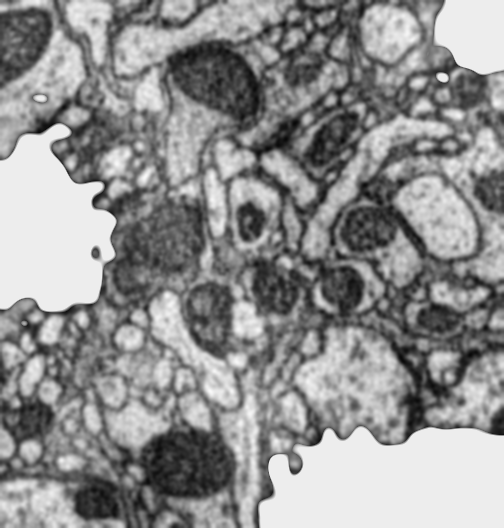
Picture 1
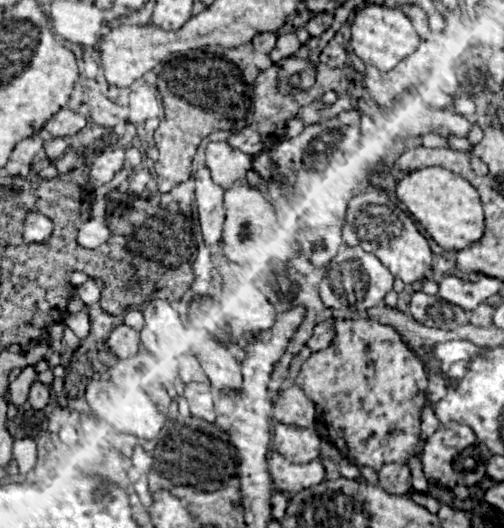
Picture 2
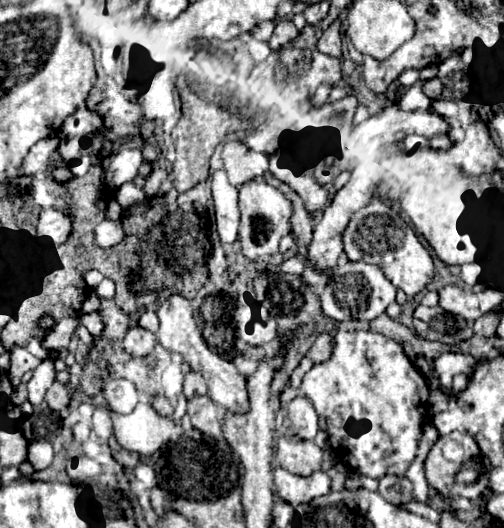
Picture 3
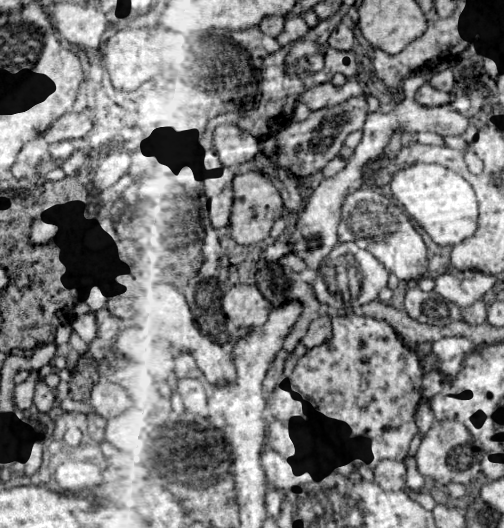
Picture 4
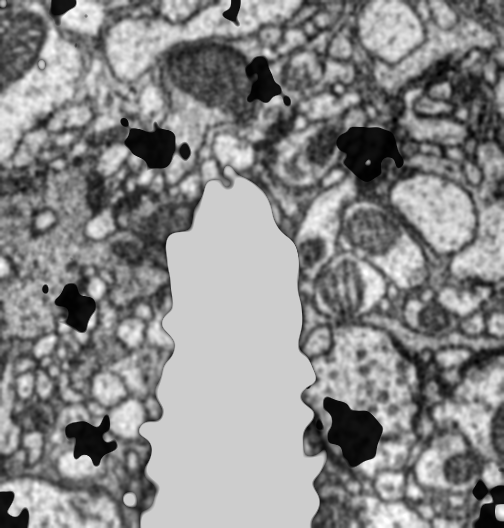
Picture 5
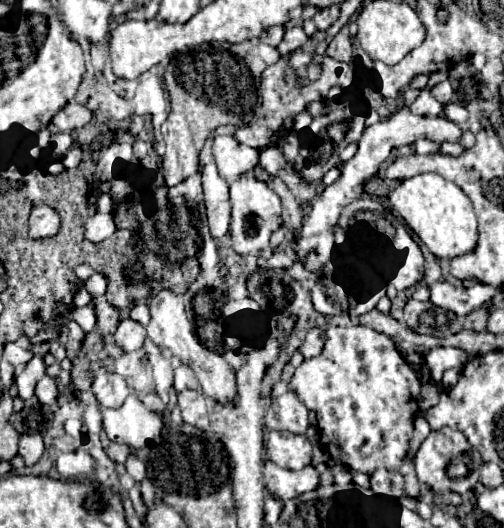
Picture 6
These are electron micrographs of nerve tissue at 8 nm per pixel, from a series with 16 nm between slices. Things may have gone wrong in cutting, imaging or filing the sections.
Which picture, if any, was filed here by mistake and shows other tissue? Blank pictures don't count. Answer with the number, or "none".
none

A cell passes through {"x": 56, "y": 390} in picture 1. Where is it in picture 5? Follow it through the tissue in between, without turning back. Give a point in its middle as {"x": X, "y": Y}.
{"x": 45, "y": 386}

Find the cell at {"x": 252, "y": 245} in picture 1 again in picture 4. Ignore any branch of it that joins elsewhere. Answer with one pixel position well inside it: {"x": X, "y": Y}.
{"x": 257, "y": 205}

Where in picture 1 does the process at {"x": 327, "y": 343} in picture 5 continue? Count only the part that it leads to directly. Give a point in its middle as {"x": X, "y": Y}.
{"x": 311, "y": 345}

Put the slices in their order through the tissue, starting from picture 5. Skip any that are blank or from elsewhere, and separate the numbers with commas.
5, 4, 2, 6, 3, 1

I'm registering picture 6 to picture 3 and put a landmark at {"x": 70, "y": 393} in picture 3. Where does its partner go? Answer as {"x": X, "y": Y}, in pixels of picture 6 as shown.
{"x": 60, "y": 388}

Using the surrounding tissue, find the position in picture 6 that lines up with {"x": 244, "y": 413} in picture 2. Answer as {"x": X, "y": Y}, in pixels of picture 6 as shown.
{"x": 237, "y": 420}

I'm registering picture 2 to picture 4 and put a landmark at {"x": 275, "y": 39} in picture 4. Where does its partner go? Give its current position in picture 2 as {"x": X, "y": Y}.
{"x": 267, "y": 56}

